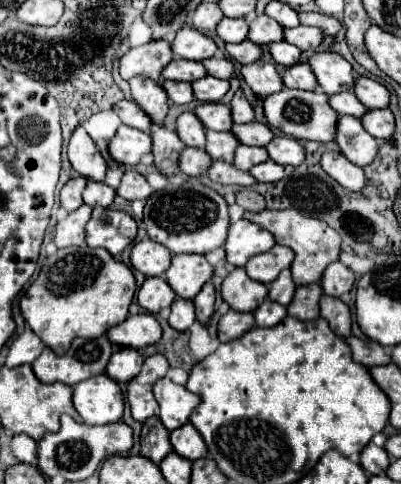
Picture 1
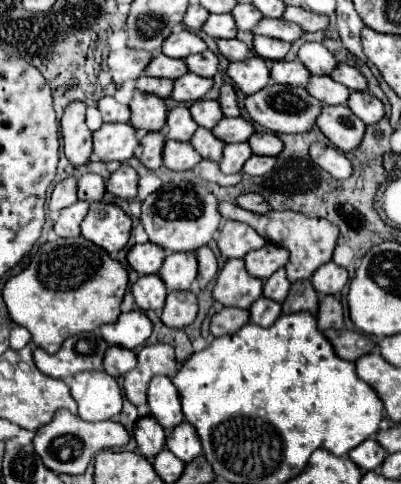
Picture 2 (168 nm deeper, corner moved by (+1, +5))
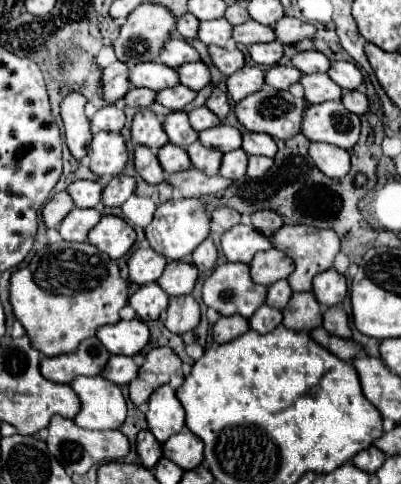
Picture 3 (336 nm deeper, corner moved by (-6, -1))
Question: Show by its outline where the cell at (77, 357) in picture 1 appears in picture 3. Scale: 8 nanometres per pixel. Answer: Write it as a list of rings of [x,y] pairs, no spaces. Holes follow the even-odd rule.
[[[97,338],[83,340],[75,352],[41,360],[41,374],[59,384],[71,384],[75,376],[97,376],[109,360],[107,348]]]

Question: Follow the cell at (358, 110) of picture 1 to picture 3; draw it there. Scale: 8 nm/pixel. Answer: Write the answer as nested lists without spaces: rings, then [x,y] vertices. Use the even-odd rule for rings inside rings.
[[[309,74],[301,78],[301,84],[305,88],[305,100],[309,104],[323,104],[329,100],[341,100],[343,90],[331,82],[327,74]]]

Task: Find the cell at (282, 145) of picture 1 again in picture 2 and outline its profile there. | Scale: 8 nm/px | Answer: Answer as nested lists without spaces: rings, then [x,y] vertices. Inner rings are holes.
[[[256,130],[248,138],[248,144],[252,148],[252,154],[260,154],[260,156],[278,156],[282,148],[282,140],[278,140],[276,134],[266,130]]]

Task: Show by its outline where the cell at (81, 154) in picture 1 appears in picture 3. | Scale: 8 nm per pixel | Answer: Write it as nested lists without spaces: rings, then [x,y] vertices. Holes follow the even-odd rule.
[[[73,92],[61,102],[61,118],[65,126],[65,140],[75,160],[87,156],[87,146],[91,144],[91,128],[85,116],[85,96]]]

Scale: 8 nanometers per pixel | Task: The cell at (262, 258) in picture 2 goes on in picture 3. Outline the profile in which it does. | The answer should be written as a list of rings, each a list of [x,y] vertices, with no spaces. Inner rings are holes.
[[[275,248],[255,254],[249,266],[251,266],[251,278],[255,280],[255,284],[261,286],[271,286],[273,282],[287,278],[293,272],[293,260]]]

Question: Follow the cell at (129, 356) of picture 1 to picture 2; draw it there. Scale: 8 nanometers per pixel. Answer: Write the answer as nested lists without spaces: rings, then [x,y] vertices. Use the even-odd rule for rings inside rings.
[[[110,346],[106,356],[104,356],[104,370],[106,374],[118,378],[124,376],[126,372],[130,372],[136,366],[136,354],[132,350],[124,350],[124,348],[116,348]]]

